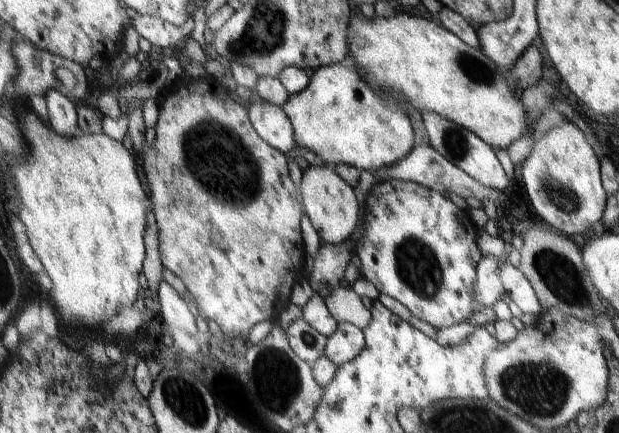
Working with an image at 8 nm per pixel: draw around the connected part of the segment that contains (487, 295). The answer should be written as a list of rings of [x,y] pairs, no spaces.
[[[482,255],[475,267],[476,278],[473,291],[475,291],[475,299],[481,305],[485,305],[485,308],[494,307],[505,294],[503,283],[499,277],[499,267],[501,267],[501,261],[491,255]]]

